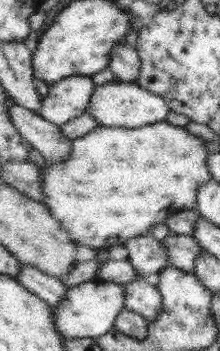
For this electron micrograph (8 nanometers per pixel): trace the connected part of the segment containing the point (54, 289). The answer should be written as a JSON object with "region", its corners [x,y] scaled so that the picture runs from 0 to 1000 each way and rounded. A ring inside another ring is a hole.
{"region":[[[95,752],[95,775],[77,781],[77,801],[236,875],[259,872],[268,855],[286,860],[305,843],[305,812],[277,806],[268,792],[205,781],[173,764],[123,752]]]}

